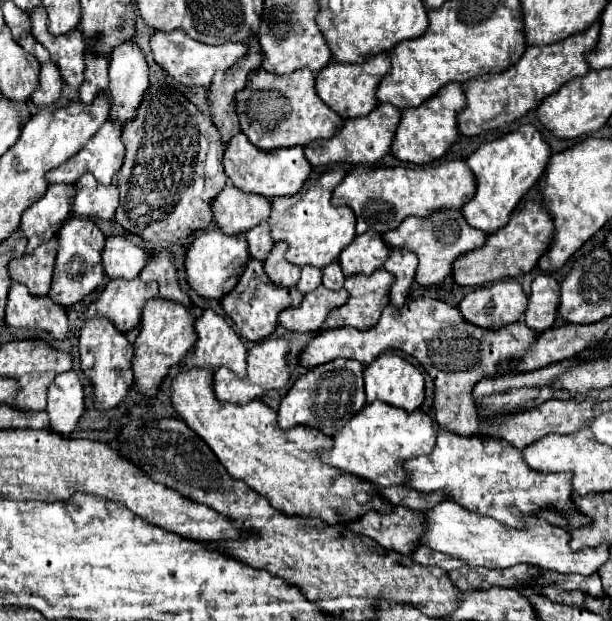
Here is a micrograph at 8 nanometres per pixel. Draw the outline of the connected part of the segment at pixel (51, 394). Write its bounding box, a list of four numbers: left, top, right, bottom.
[47,372,83,434]

